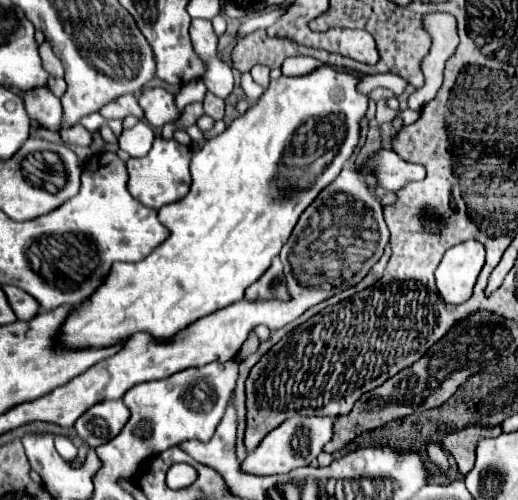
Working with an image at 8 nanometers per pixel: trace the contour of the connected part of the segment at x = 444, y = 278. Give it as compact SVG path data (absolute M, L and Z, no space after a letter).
M477 240L461 242L449 248L437 266L437 290L445 302L465 302L485 264L485 250Z

